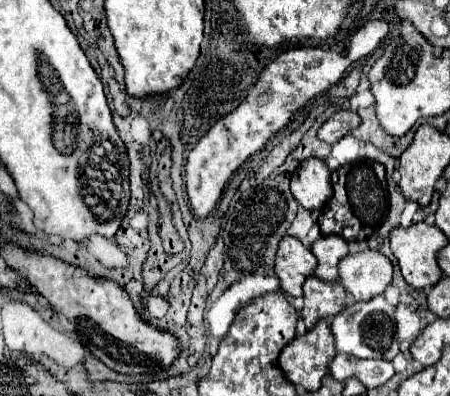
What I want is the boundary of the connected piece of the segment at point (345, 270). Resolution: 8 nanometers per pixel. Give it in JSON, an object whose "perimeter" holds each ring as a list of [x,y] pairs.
{"perimeter":[[[364,250],[360,254],[348,254],[340,262],[340,284],[358,302],[372,300],[384,294],[392,282],[392,262],[376,252]]]}

